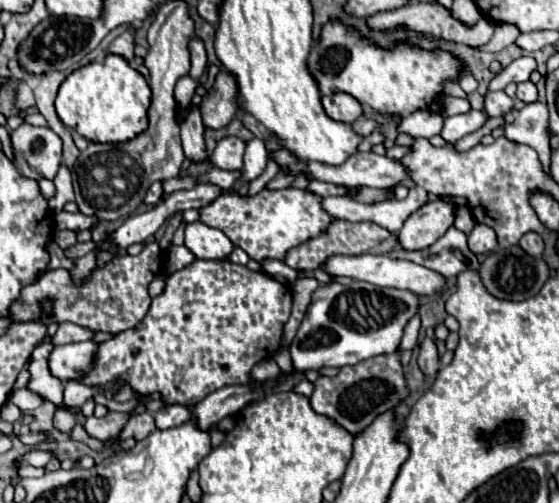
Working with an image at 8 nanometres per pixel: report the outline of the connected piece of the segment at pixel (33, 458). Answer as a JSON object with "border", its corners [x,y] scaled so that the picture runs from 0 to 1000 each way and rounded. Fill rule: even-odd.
{"border":[[[54,897],[47,901],[29,924],[39,928],[39,924],[57,924],[57,928],[82,928],[86,917],[93,913],[97,905],[86,901],[86,897]]]}

